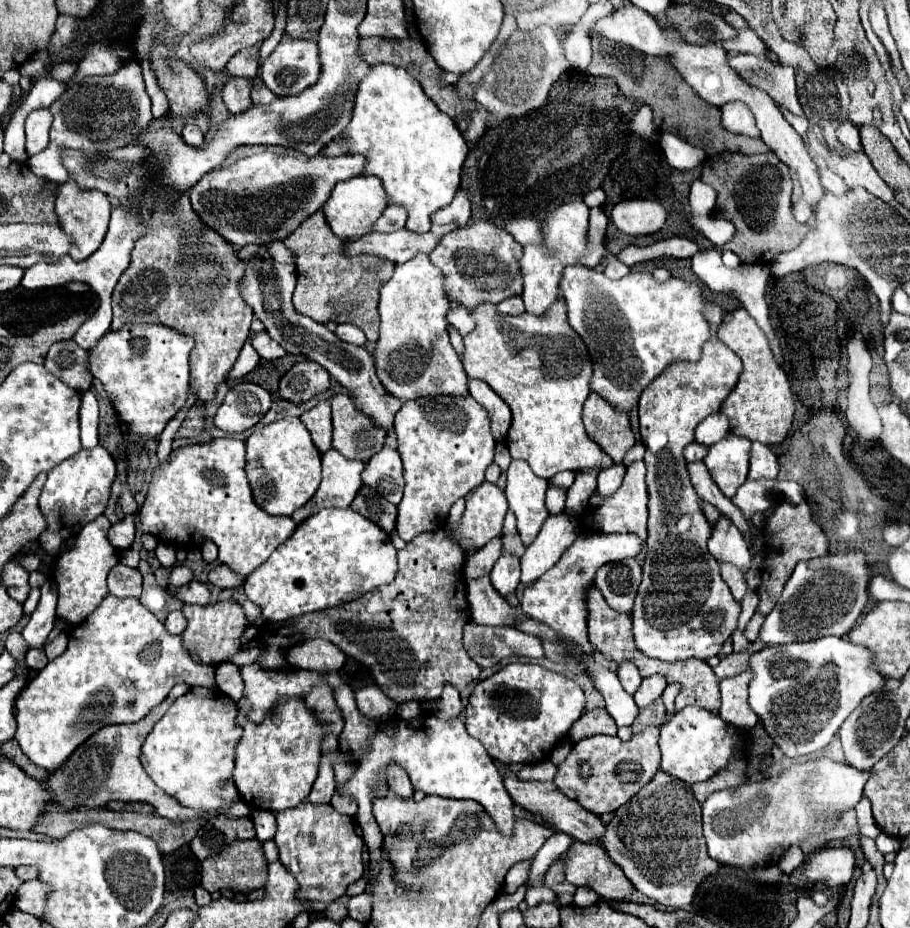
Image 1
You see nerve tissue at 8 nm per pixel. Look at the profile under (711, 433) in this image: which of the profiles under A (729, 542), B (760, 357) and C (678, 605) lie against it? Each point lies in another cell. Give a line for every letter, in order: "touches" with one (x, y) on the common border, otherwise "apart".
A: apart
B: touches (728, 419)
C: touches (701, 422)

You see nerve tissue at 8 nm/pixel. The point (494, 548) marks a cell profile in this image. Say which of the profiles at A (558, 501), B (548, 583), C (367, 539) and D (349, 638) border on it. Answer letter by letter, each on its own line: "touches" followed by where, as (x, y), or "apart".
A: apart
B: apart
C: apart
D: touches (462, 568)

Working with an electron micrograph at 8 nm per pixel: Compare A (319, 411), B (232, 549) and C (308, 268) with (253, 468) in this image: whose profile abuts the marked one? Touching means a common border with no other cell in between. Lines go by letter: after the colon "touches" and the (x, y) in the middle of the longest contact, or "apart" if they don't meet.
A: touches (310, 435)
B: touches (251, 492)
C: apart

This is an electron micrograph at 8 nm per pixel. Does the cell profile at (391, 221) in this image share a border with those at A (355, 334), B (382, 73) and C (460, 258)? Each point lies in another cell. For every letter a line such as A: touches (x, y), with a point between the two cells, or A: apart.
A: apart
B: touches (403, 209)
C: apart

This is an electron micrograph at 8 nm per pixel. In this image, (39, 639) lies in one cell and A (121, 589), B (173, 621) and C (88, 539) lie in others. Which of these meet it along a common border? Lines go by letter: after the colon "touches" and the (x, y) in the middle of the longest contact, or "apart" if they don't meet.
A: apart
B: apart
C: touches (56, 589)

